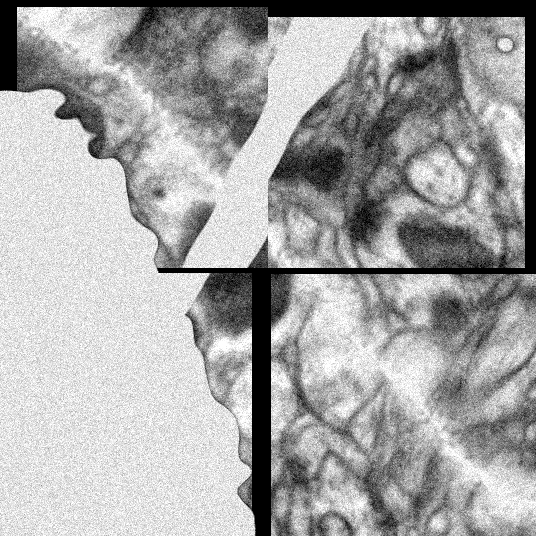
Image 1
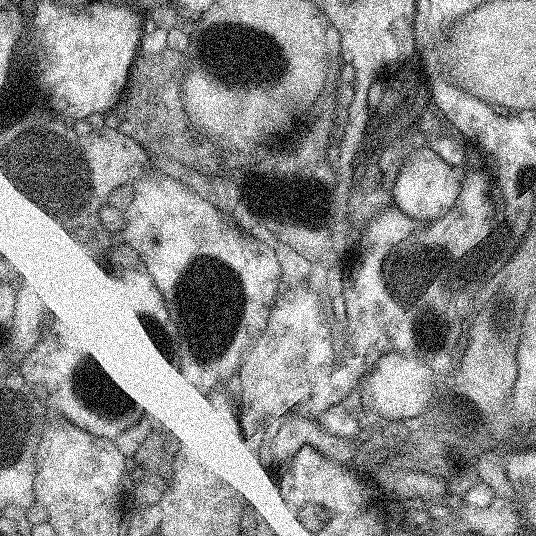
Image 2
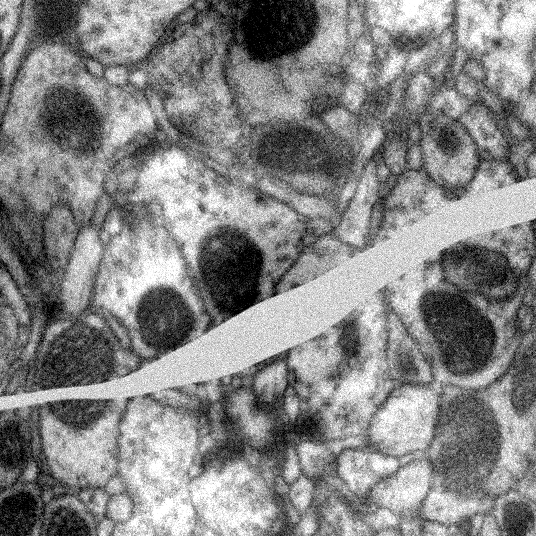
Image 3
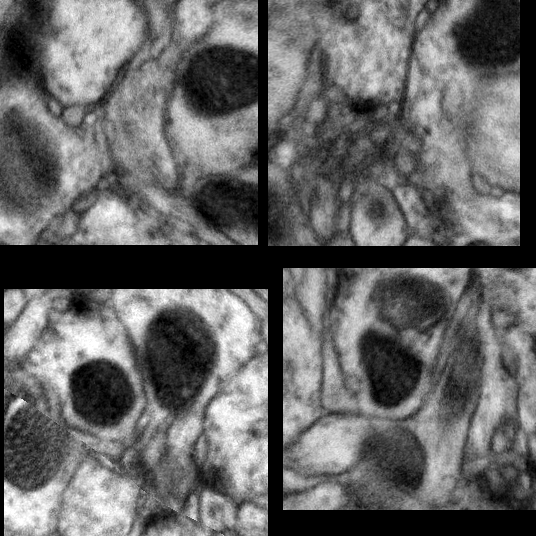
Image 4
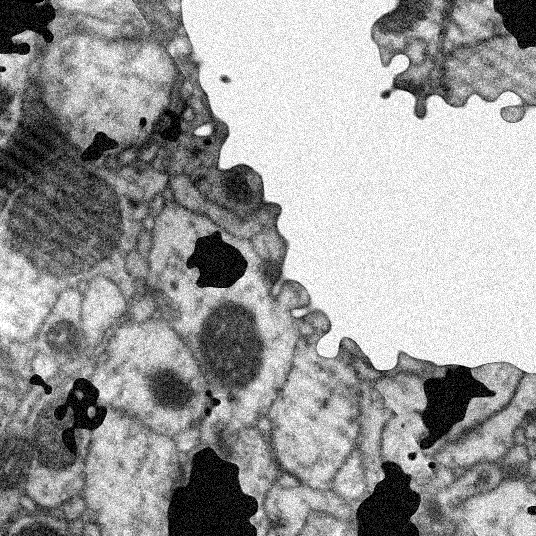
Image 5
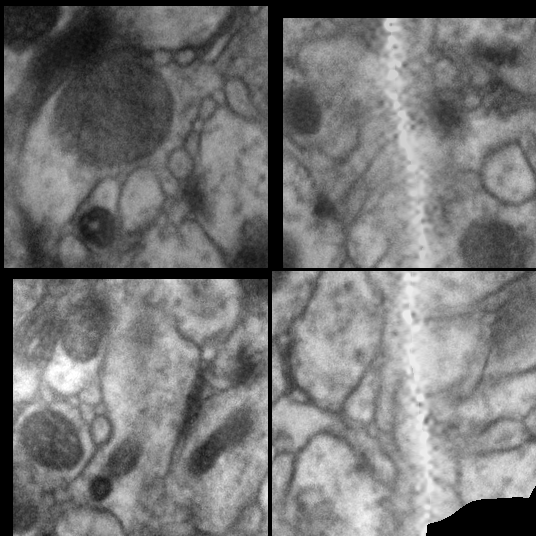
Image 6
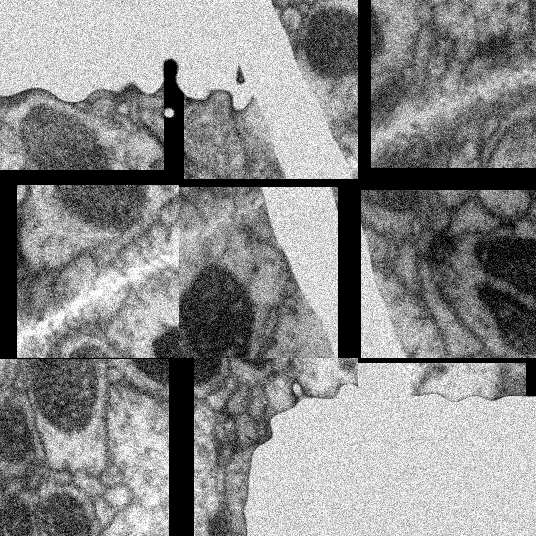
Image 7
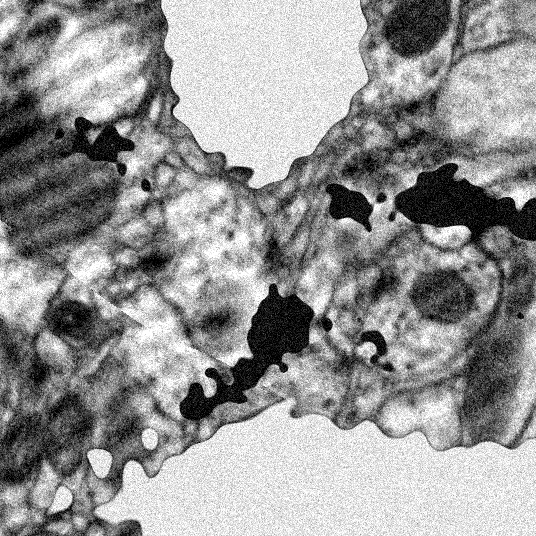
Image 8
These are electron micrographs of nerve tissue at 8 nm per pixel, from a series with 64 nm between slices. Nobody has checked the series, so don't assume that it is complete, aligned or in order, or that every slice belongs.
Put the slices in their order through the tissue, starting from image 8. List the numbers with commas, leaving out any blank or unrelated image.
8, 6, 5, 1, 2, 7, 4, 3

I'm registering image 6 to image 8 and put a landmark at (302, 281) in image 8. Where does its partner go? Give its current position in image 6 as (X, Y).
(355, 235)

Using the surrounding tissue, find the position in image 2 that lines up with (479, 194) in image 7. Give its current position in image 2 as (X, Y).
(396, 196)

